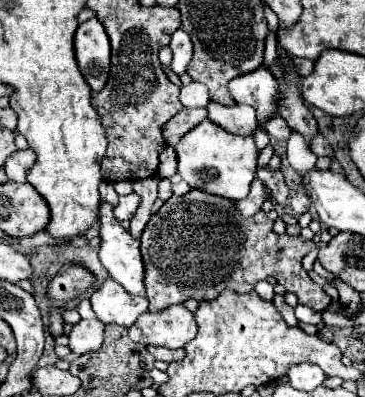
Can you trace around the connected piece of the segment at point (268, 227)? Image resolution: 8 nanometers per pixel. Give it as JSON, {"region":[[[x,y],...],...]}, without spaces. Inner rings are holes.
{"region":[[[198,189],[190,191],[184,197],[172,195],[162,209],[150,217],[142,239],[140,249],[146,265],[146,291],[150,299],[150,309],[166,309],[176,303],[184,303],[186,299],[212,299],[222,289],[234,289],[236,293],[250,293],[254,285],[268,275],[274,277],[286,291],[296,293],[300,305],[308,305],[314,311],[324,311],[330,305],[330,297],[308,279],[308,273],[302,267],[304,255],[314,247],[314,241],[306,241],[300,235],[292,237],[288,233],[276,235],[272,231],[272,223],[276,221],[276,211],[258,211],[254,217],[244,219],[236,207],[234,201],[224,197],[214,197],[210,193],[202,193]]]}

